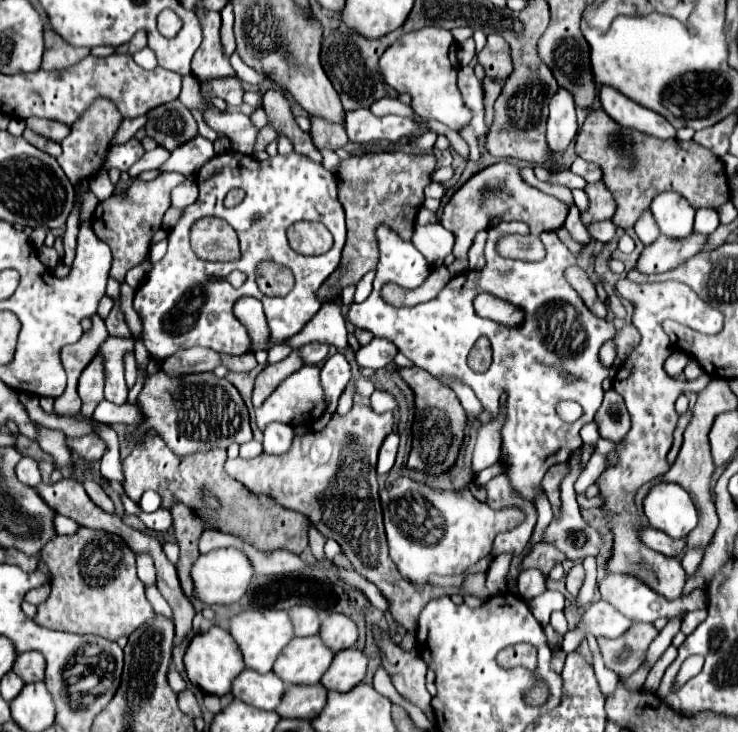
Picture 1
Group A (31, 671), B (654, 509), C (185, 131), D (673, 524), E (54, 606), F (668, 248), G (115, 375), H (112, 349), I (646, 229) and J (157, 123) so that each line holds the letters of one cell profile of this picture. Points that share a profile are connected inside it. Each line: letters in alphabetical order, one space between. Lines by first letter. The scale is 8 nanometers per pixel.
A
B D
C J
E
F
G H
I

